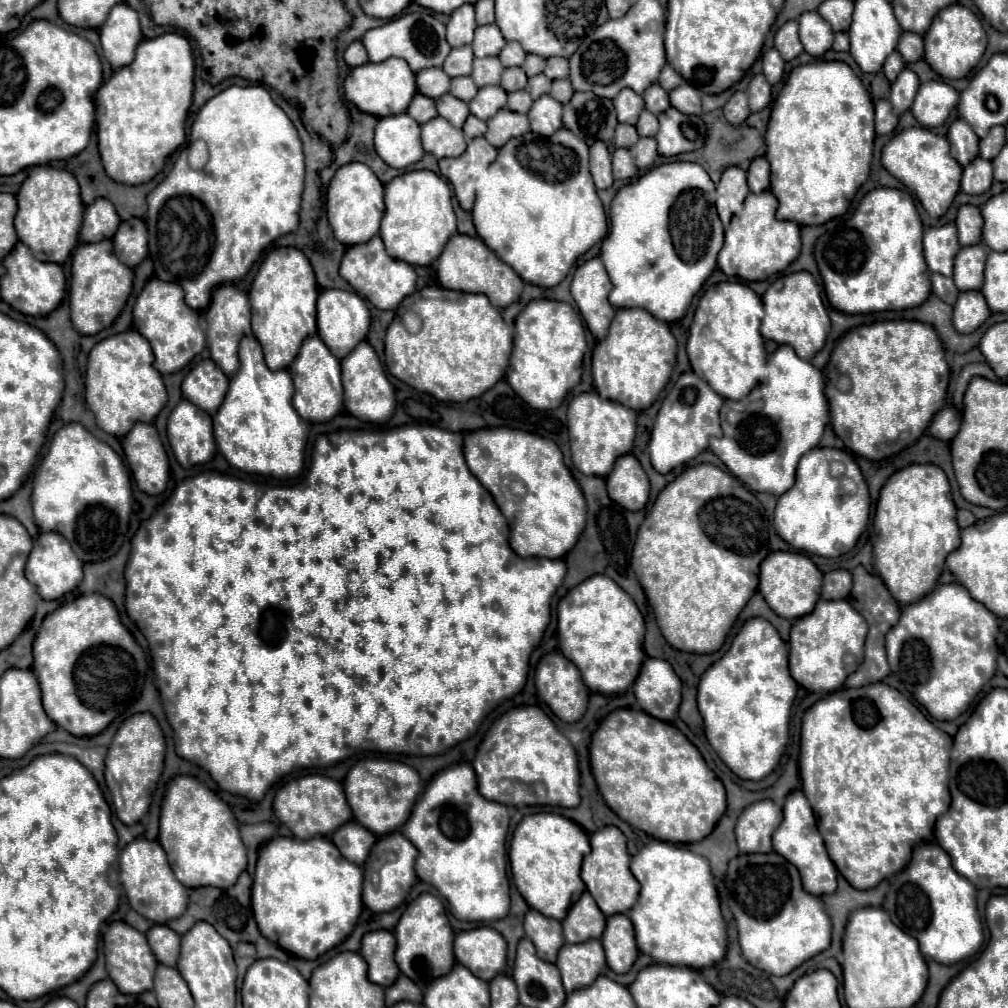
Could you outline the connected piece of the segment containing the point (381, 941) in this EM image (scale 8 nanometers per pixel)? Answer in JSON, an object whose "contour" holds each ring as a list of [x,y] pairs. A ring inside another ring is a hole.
{"contour":[[[372,930],[362,938],[360,954],[368,962],[368,978],[374,984],[390,986],[398,978],[400,970],[394,962],[396,940],[390,930]]]}

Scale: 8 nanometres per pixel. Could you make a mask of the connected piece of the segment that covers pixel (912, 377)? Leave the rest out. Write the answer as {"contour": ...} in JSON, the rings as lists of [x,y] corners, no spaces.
{"contour":[[[916,320],[875,322],[848,330],[836,344],[826,368],[826,398],[831,425],[844,446],[868,460],[882,460],[912,446],[928,428],[932,416],[944,406],[948,388],[948,362],[944,346],[930,324]]]}

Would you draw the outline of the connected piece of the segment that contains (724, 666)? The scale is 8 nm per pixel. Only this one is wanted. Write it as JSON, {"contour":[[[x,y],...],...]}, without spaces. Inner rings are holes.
{"contour":[[[748,618],[732,640],[728,652],[714,662],[698,684],[698,710],[704,718],[706,738],[720,760],[744,780],[760,780],[768,776],[784,754],[788,742],[790,708],[796,698],[798,684],[788,672],[788,646],[780,638],[778,630],[764,618]]]}

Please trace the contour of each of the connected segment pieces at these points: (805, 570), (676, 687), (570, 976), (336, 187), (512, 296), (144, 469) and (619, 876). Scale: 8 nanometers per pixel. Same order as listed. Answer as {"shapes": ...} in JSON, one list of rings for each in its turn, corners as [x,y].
{"shapes":[[[[770,552],[760,564],[760,586],[758,592],[764,596],[768,606],[782,618],[800,618],[812,612],[816,600],[820,598],[822,572],[814,562],[798,552]]],[[[646,658],[638,680],[634,682],[634,694],[640,708],[664,722],[676,716],[680,706],[680,678],[674,674],[666,660]]],[[[591,939],[582,944],[564,944],[558,952],[556,966],[560,970],[566,992],[592,984],[606,966],[600,940]]],[[[360,162],[344,164],[336,170],[328,194],[326,194],[326,210],[328,210],[328,222],[334,230],[334,236],[346,244],[360,244],[370,240],[378,234],[380,218],[384,212],[384,184],[376,178],[376,174]]],[[[466,234],[450,236],[446,248],[442,250],[442,256],[436,262],[436,274],[440,286],[448,290],[484,294],[496,308],[506,308],[516,302],[524,288],[524,280],[506,262],[502,262],[490,248],[486,248],[480,238],[472,238]]],[[[138,422],[122,442],[138,488],[150,496],[162,494],[168,482],[168,456],[152,424]]],[[[604,826],[590,834],[590,846],[592,846],[592,852],[584,858],[582,874],[580,874],[588,892],[594,896],[598,908],[606,916],[626,914],[638,898],[638,882],[634,880],[628,868],[630,854],[626,850],[626,836],[616,826]]]]}

